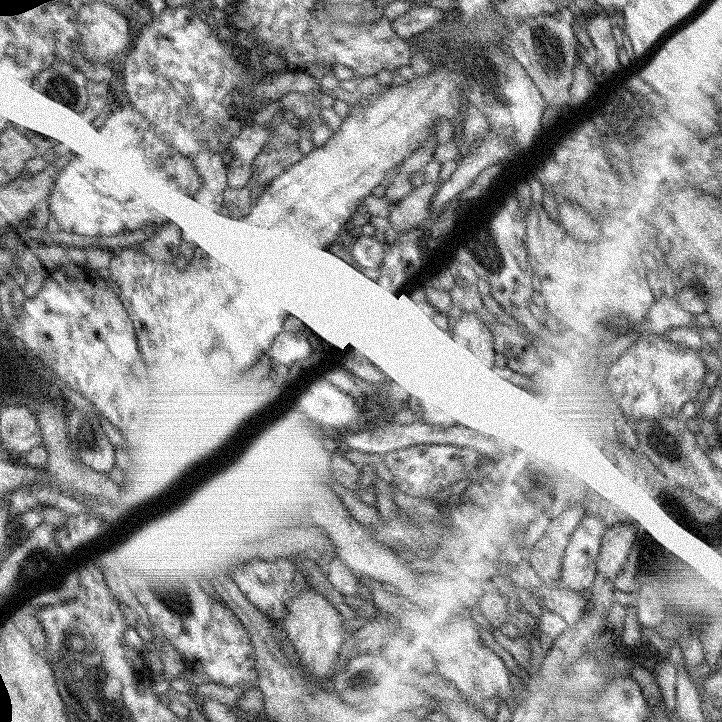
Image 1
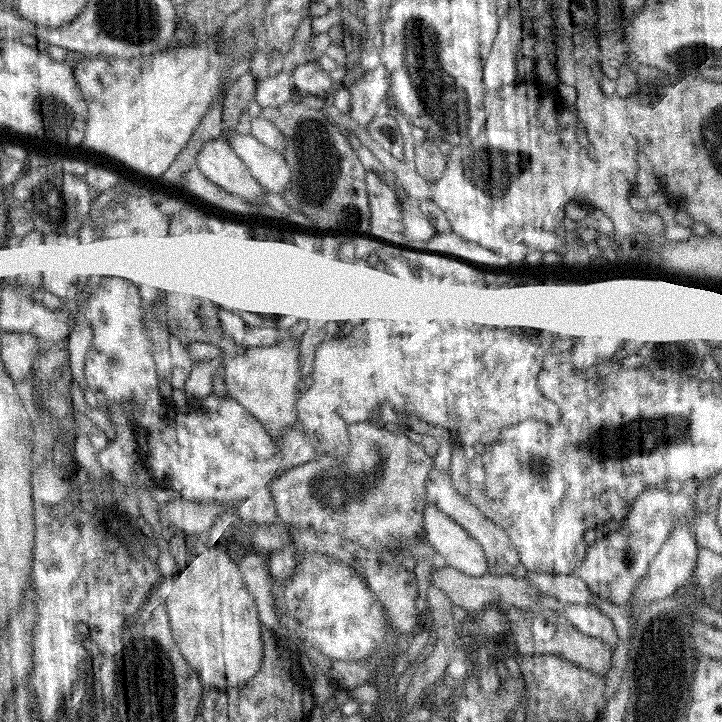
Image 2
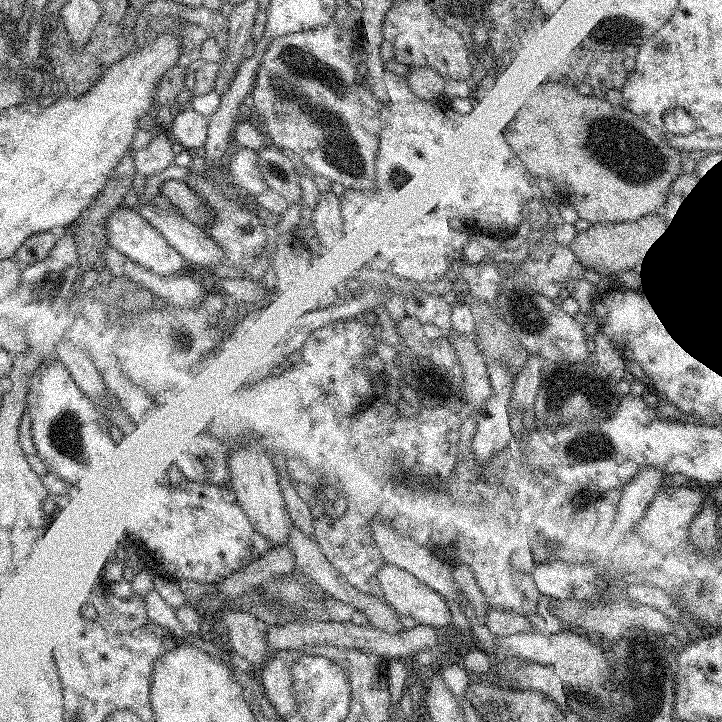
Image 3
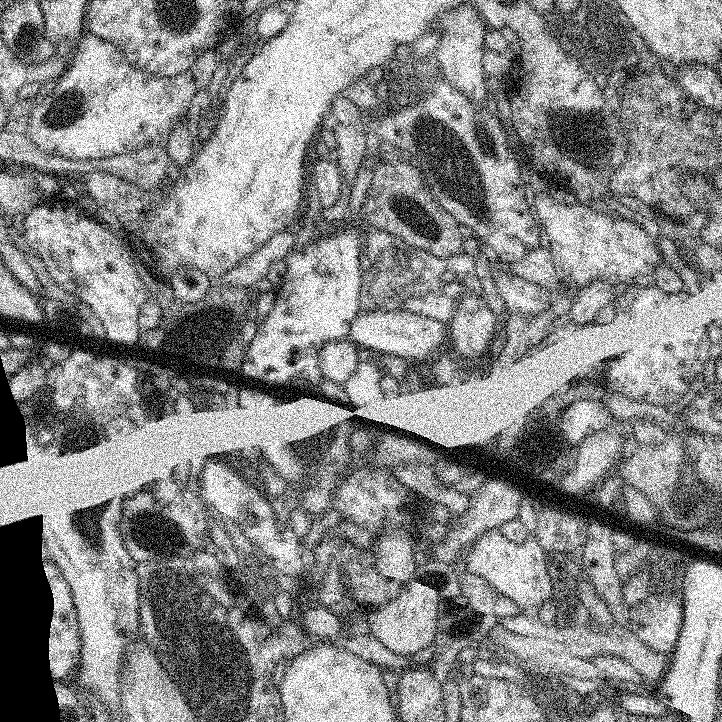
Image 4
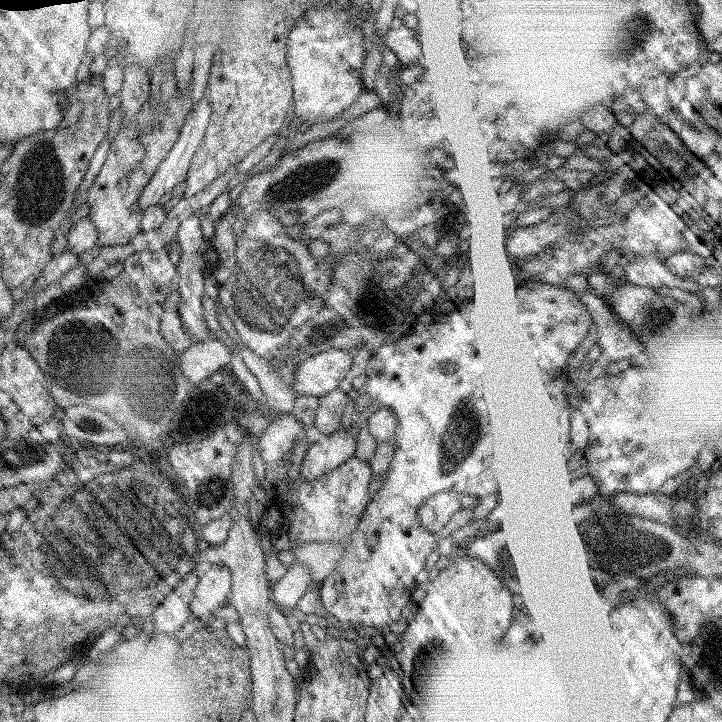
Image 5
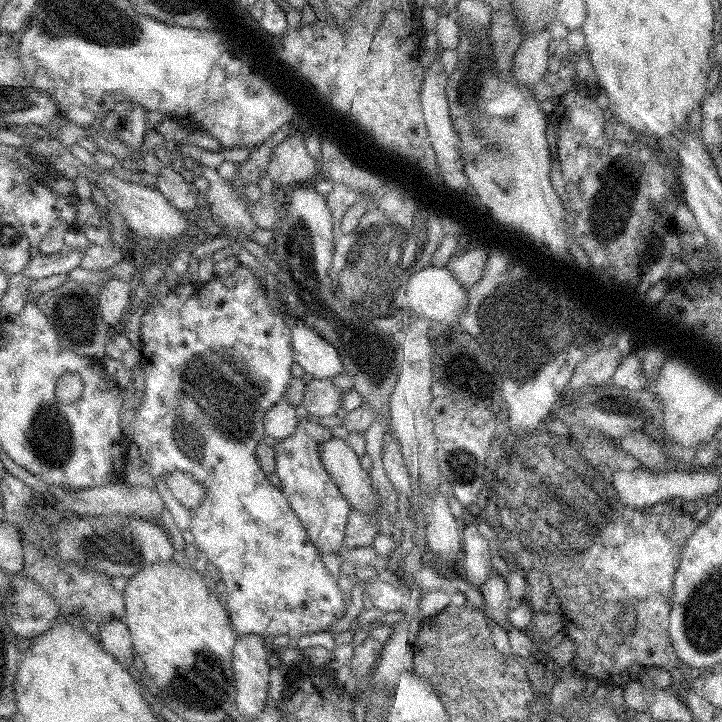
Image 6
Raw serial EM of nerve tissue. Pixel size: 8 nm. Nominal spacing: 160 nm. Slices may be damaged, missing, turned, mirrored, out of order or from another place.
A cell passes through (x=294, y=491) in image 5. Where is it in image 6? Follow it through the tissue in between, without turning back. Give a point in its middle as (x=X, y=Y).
(x=315, y=495)

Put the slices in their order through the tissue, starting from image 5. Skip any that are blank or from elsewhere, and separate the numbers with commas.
5, 6, 4, 1, 3, 2

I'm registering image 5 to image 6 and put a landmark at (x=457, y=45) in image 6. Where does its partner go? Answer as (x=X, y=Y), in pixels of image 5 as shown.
(x=197, y=37)

